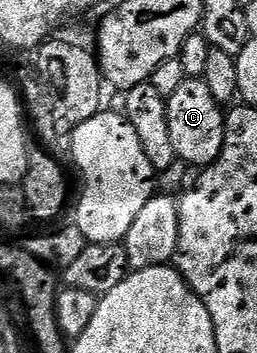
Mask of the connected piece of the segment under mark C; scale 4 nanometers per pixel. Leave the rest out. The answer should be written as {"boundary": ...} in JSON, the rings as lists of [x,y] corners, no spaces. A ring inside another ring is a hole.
{"boundary":[[[189,77],[175,89],[173,95],[168,96],[169,128],[171,129],[171,143],[178,160],[194,163],[197,169],[214,163],[221,156],[225,148],[226,112],[222,104],[211,93],[204,78]]]}

